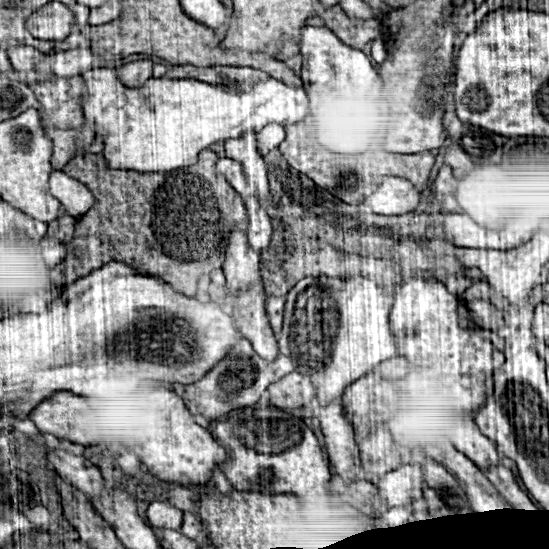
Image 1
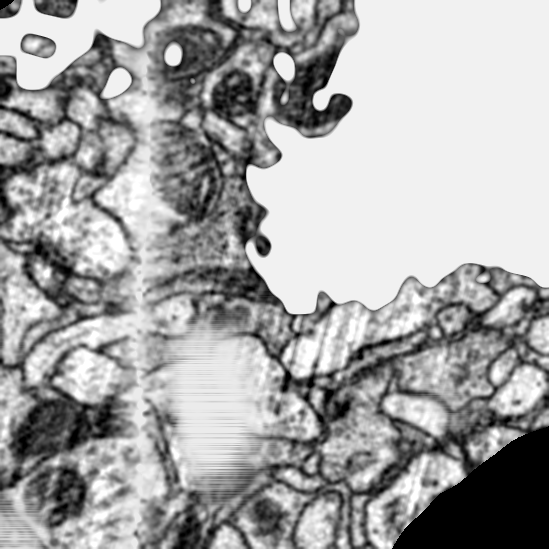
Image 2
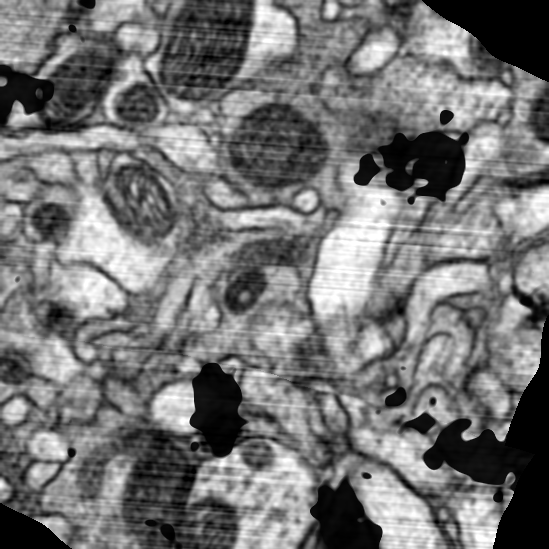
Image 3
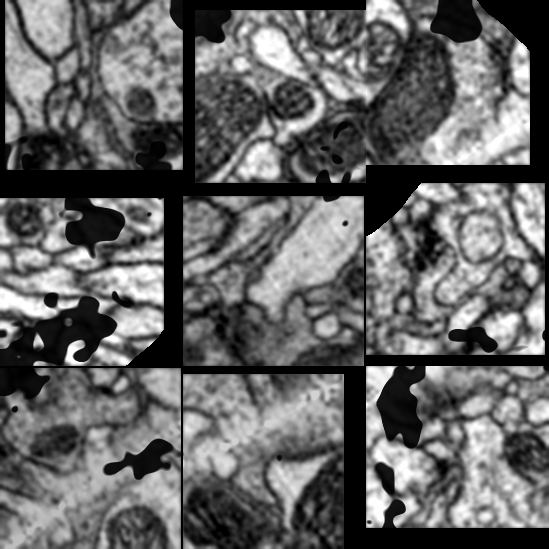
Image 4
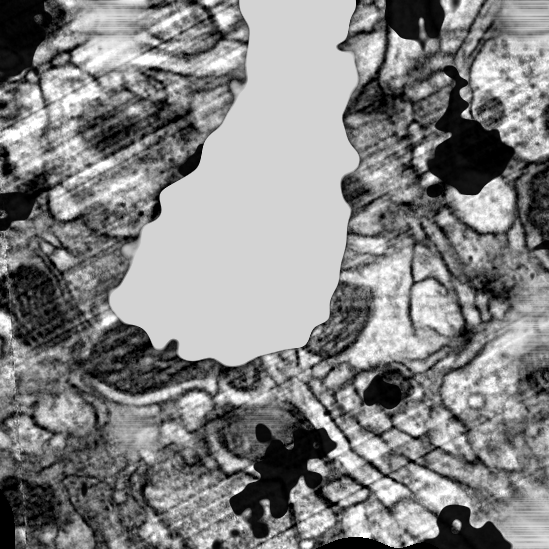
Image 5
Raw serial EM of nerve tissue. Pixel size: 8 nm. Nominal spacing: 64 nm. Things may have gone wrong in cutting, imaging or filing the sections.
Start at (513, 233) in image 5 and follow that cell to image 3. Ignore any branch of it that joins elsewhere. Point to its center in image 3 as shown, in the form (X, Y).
(116, 393)

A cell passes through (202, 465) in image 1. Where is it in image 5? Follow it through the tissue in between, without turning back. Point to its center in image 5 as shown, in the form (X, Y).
(178, 435)

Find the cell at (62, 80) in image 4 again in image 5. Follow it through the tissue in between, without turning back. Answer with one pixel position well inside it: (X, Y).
(448, 45)

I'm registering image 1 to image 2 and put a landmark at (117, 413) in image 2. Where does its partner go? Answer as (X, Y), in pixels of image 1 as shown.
(474, 147)

